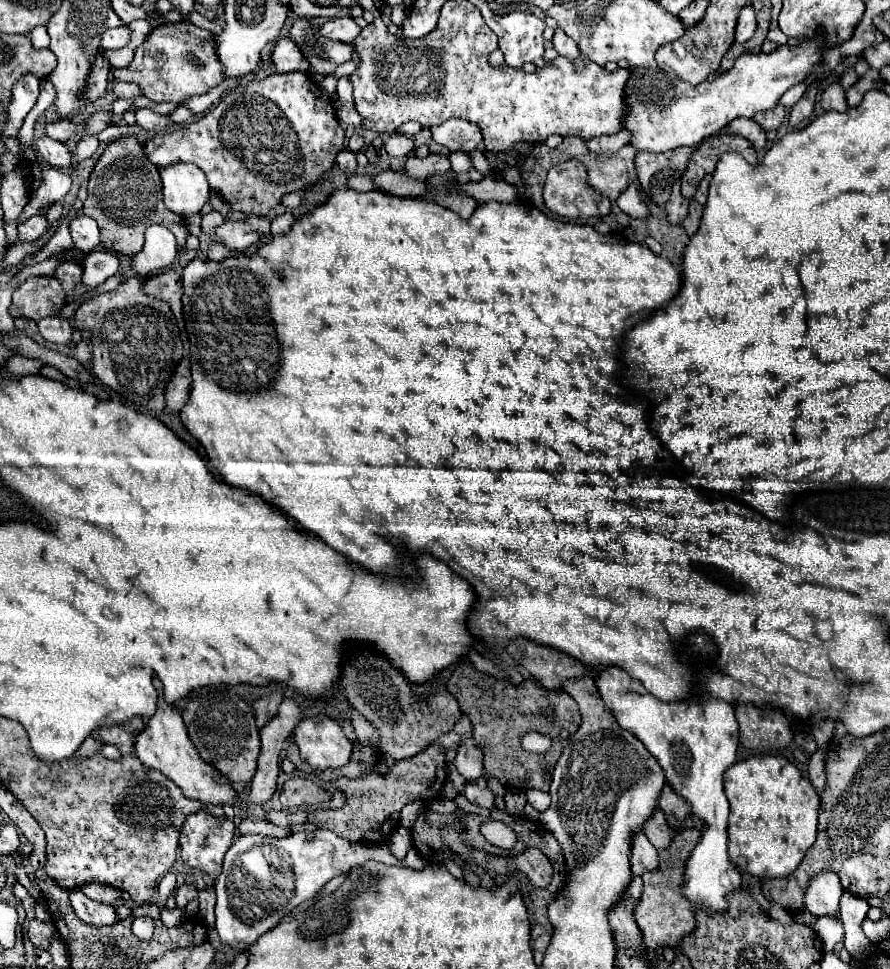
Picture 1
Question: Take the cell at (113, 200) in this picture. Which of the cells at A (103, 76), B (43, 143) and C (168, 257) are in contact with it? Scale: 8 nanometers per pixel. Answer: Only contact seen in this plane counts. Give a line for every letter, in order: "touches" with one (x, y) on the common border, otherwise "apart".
A: apart
B: apart
C: touches (143, 243)

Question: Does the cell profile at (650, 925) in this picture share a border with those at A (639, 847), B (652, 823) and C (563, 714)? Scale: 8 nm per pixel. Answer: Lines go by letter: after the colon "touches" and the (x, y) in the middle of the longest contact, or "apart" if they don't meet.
A: touches (657, 867)
B: touches (670, 841)
C: apart

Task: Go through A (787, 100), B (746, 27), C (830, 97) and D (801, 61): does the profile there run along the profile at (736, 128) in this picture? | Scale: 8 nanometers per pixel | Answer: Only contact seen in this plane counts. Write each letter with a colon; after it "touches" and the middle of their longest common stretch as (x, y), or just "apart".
A: apart
B: apart
C: apart
D: touches (733, 120)

